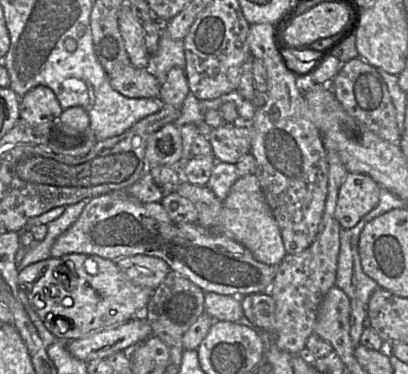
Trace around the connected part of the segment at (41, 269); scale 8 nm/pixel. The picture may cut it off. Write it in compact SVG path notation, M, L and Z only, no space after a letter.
M70 253L32 263L18 272L18 285L26 293L30 306L45 327L59 340L85 338L142 314L154 291L134 284L119 269L116 261L82 253Z

